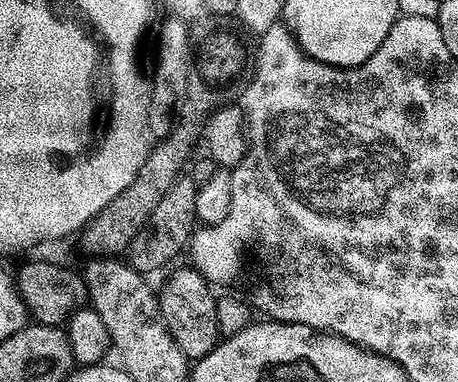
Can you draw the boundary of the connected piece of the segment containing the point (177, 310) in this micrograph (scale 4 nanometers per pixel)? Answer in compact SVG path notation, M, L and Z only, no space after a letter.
M193 267L176 270L159 294L160 312L163 313L172 340L190 361L201 359L210 353L222 336L218 329L216 295L208 281Z

